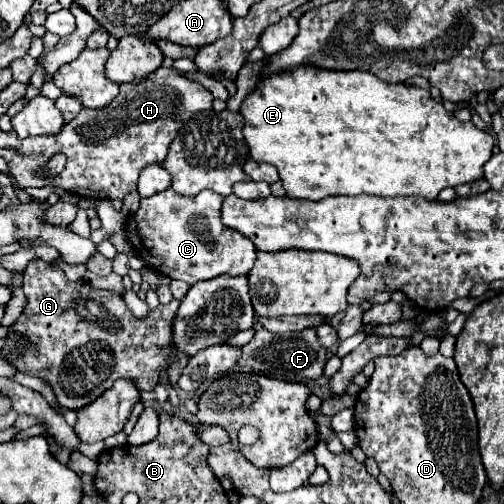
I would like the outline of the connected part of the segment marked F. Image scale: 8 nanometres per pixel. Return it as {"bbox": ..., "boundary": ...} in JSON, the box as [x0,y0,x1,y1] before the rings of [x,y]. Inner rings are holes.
{"bbox":[238,322,328,382],"boundary":[[[256,322],[254,330],[256,330],[256,336],[244,346],[244,354],[238,362],[238,368],[242,372],[264,374],[270,378],[280,378],[280,380],[290,380],[290,382],[316,380],[324,374],[328,350],[320,344],[316,328],[304,328],[304,330],[296,330],[296,332],[274,334],[274,332],[266,330],[260,322]]]}

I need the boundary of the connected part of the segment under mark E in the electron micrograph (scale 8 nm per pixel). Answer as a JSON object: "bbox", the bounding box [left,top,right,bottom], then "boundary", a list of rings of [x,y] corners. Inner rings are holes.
{"bbox":[240,66,494,200],"boundary":[[[304,66],[294,72],[284,72],[284,74],[272,74],[268,82],[260,82],[260,90],[254,90],[246,96],[240,108],[246,124],[244,124],[244,138],[250,148],[250,156],[256,162],[266,162],[278,168],[280,180],[284,182],[284,190],[288,198],[298,198],[298,200],[322,200],[326,196],[336,196],[336,194],[372,194],[372,196],[420,196],[426,200],[436,200],[440,190],[444,188],[456,188],[460,184],[470,184],[476,180],[484,178],[484,164],[492,156],[494,148],[494,138],[478,130],[472,122],[460,122],[452,112],[448,112],[440,102],[432,98],[428,90],[422,88],[408,88],[404,84],[386,84],[384,80],[376,78],[372,72],[336,72],[336,70],[314,70],[310,66]]]}

